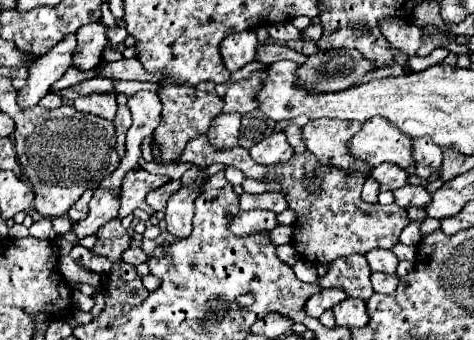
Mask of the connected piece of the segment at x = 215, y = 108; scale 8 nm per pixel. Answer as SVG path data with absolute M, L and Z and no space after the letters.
M160 88L159 98L162 102L161 122L153 137L162 150L164 160L174 160L192 138L206 134L224 104L216 92L200 92L196 88Z

